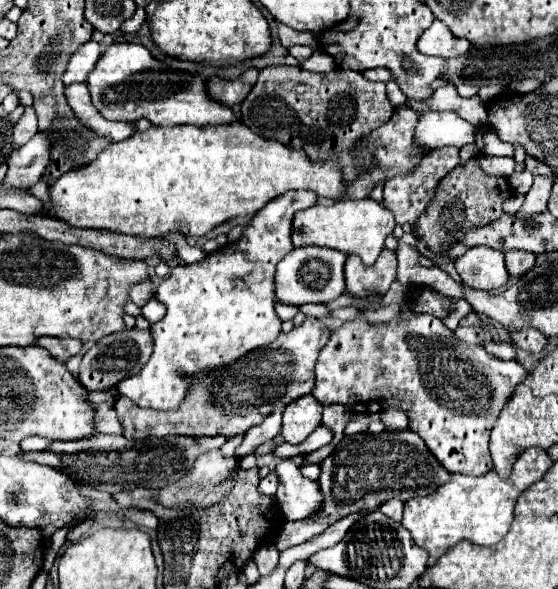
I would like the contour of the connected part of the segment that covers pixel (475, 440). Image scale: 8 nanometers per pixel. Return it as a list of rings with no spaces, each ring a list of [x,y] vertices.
[[[356,308],[332,310],[332,316],[344,320],[344,326],[332,332],[330,342],[318,356],[316,386],[312,394],[322,406],[344,404],[350,412],[362,414],[378,412],[378,408],[398,408],[408,414],[408,430],[420,434],[430,452],[434,452],[448,472],[482,476],[492,470],[488,450],[490,430],[494,428],[494,422],[510,400],[514,388],[528,376],[516,360],[504,362],[490,356],[482,346],[456,340],[444,322],[434,316],[414,316],[414,312],[408,312],[408,320],[404,320],[404,314],[400,312],[400,316],[388,324],[370,324],[362,314],[358,316]]]

